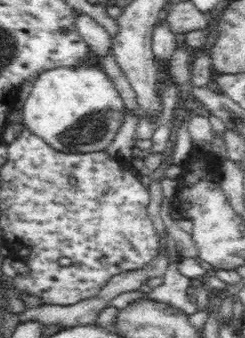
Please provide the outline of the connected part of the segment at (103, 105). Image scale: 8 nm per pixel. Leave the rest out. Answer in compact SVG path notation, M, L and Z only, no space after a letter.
M94 62L91 66L59 67L39 74L21 113L24 127L55 151L85 154L104 151L124 122L126 111L112 81Z

